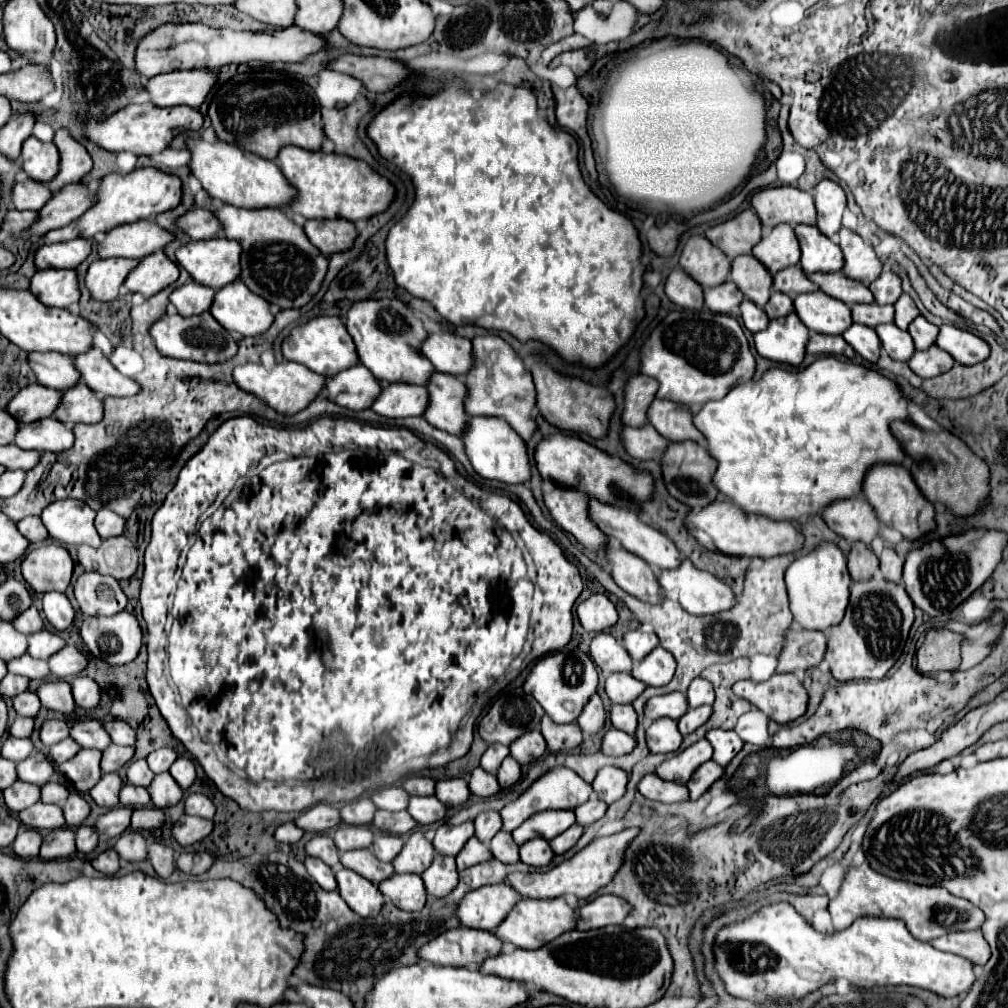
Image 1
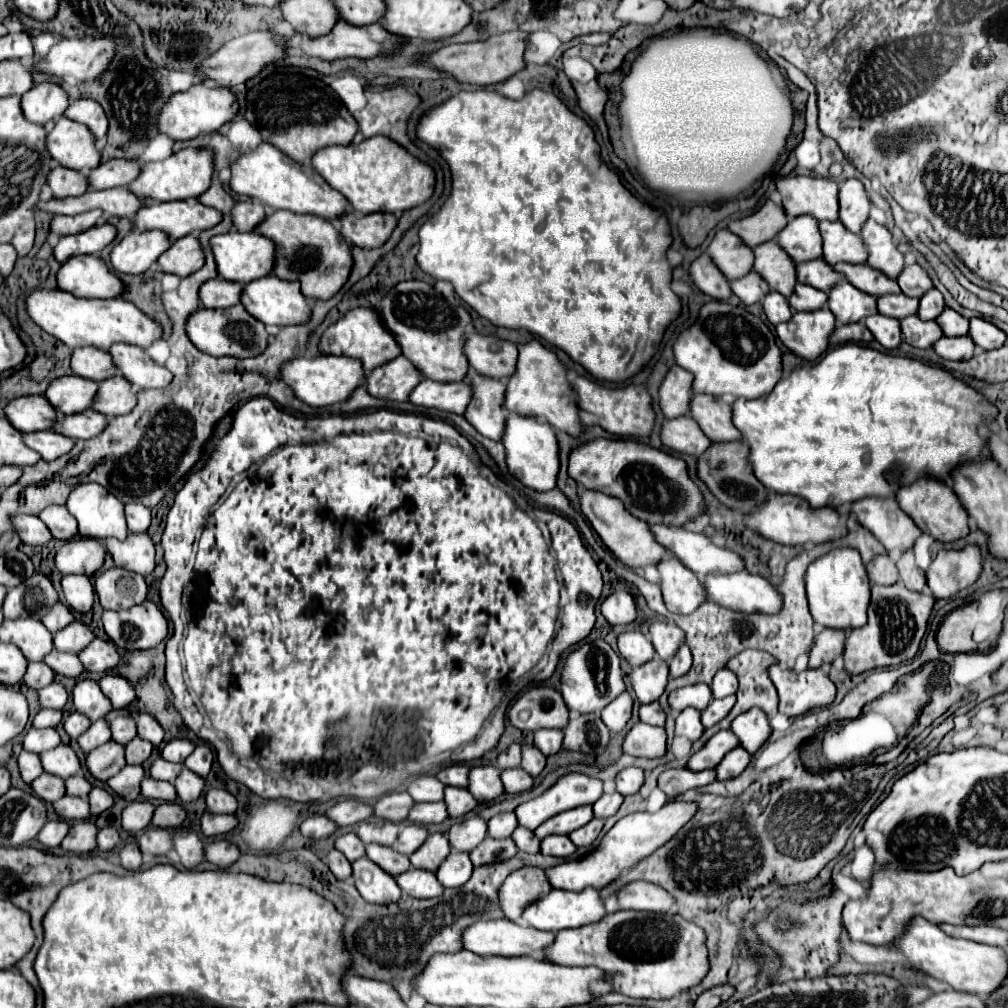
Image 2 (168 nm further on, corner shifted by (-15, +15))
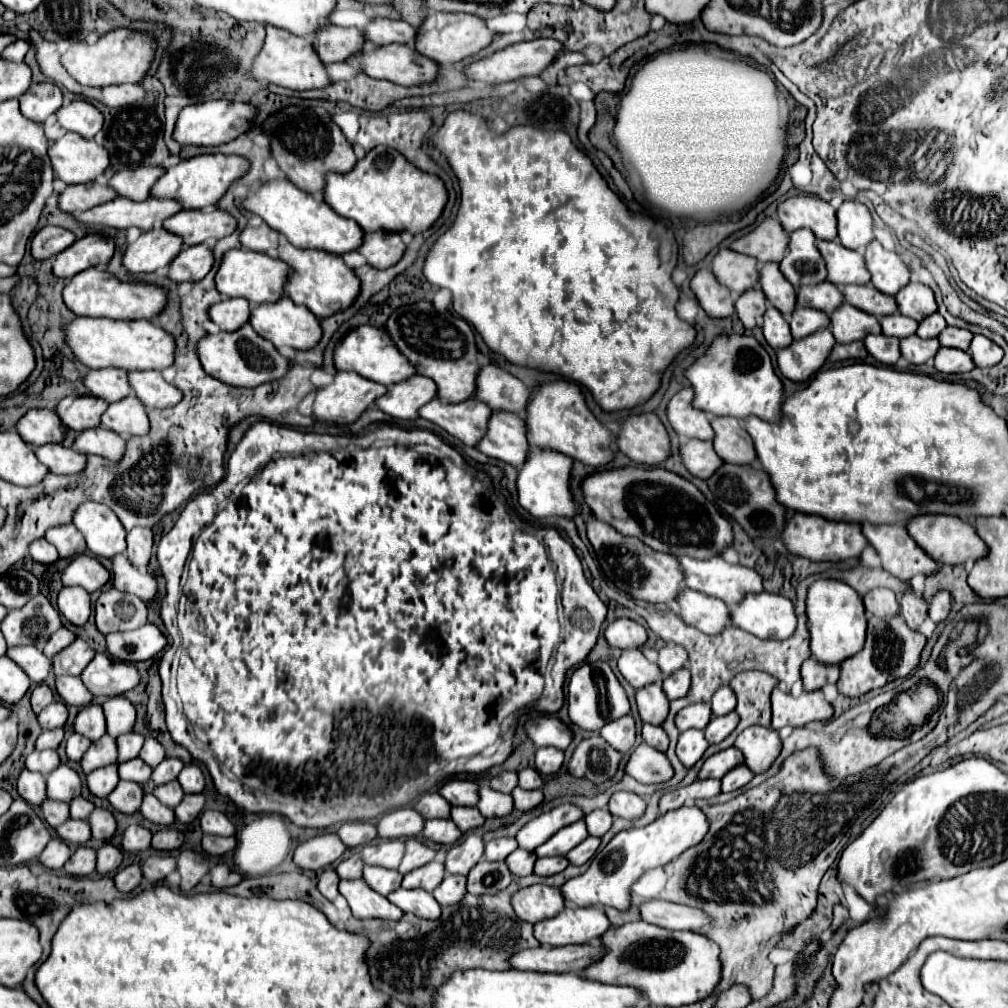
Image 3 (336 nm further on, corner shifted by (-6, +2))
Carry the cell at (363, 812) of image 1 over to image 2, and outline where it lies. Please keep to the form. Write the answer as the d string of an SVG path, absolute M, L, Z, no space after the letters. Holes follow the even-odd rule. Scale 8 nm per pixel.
M390 792L374 804L374 814L390 822L402 822L408 818L412 806L414 800L408 792Z

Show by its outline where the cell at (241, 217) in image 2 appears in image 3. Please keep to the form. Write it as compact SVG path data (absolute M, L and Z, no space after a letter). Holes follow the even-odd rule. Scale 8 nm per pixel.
M261 223L261 227L251 227L247 225L241 235L239 241L243 247L251 249L251 251L261 251L261 253L275 253L277 245L281 243L281 235L271 229L269 225Z

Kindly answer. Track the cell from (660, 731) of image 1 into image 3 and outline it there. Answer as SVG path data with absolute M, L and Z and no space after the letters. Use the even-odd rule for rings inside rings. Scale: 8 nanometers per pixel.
M687 729L687 731L683 731L679 735L675 751L677 751L679 761L685 767L691 767L691 765L695 765L701 759L701 755L703 755L703 751L707 747L709 747L709 743L703 737L703 731L699 731L699 729Z

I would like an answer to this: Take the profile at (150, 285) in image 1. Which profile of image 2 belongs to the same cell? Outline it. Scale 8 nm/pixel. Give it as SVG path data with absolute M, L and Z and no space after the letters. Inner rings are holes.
M194 234L176 240L158 260L162 272L172 272L178 276L190 276L204 266L202 244Z

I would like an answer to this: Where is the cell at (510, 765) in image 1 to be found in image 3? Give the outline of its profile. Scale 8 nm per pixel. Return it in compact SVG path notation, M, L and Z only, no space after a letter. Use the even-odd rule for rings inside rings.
M527 767L527 769L519 771L519 787L521 789L539 789L541 785L543 785L543 779L535 769Z

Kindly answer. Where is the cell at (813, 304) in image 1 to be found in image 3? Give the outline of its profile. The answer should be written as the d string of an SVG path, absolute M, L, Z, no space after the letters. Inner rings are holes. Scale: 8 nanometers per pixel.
M841 303L831 315L831 333L837 343L851 343L859 341L869 333L881 333L879 319L875 315L869 315L865 311L859 311L851 307L849 303Z

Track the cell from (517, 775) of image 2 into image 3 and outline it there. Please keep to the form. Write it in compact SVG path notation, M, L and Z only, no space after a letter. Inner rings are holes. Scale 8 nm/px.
M515 787L511 791L511 797L513 797L515 809L519 809L519 811L529 811L529 809L537 807L543 801L541 789L537 789L537 791L523 791L521 787Z

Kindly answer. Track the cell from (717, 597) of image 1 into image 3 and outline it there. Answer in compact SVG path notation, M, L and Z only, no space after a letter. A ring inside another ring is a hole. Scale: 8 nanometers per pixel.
M767 591L745 595L743 601L731 607L729 621L761 639L787 639L797 625L793 603Z

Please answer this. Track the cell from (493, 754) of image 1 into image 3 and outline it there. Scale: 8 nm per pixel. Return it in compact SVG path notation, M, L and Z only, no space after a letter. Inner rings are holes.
M501 771L499 775L495 775L495 777L489 779L489 785L491 785L495 791L511 793L511 791L517 787L517 773L515 773L515 771Z

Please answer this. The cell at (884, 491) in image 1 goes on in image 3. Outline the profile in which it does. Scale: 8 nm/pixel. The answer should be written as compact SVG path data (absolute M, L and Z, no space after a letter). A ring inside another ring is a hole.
M915 515L907 521L907 531L917 541L917 545L937 563L963 565L967 559L979 559L987 553L985 543L979 539L971 523L953 515Z

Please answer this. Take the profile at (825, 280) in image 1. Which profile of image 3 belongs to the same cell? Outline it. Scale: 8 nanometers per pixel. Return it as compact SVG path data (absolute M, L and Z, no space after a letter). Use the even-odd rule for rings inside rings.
M871 283L867 285L843 285L841 293L845 301L865 313L871 313L875 317L891 315L897 311L897 303L891 295L885 295L877 291Z

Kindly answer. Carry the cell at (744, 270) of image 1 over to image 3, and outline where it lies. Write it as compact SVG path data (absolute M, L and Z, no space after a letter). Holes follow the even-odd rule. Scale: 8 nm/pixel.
M767 263L759 269L759 285L767 301L773 307L777 307L785 317L789 317L791 311L795 309L795 289L781 275L777 263Z

